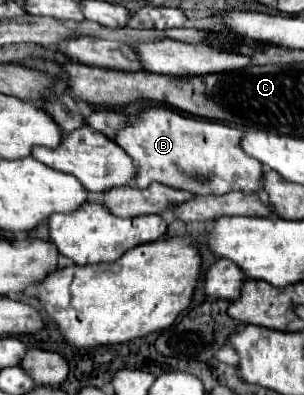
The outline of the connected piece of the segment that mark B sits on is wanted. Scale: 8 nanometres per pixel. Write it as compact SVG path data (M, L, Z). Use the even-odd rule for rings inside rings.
M146 108L138 122L132 122L118 132L116 144L122 146L134 160L138 168L136 186L140 188L148 188L152 182L160 182L200 196L220 196L232 190L260 192L260 178L264 176L264 170L260 162L242 150L242 138L242 130L222 122L182 116L170 108Z

